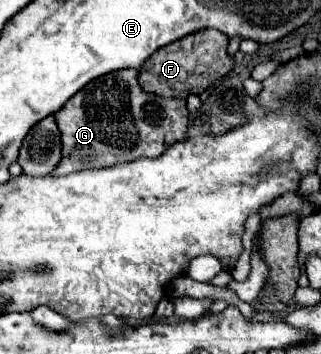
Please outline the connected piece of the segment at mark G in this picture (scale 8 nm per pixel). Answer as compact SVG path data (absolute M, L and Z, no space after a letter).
M121 69L93 79L85 89L75 93L57 113L57 127L61 129L61 161L51 175L65 175L81 169L101 169L103 165L117 165L121 161L129 163L141 157L159 157L169 145L187 139L189 113L185 101L163 99L143 93L137 83L137 69Z

